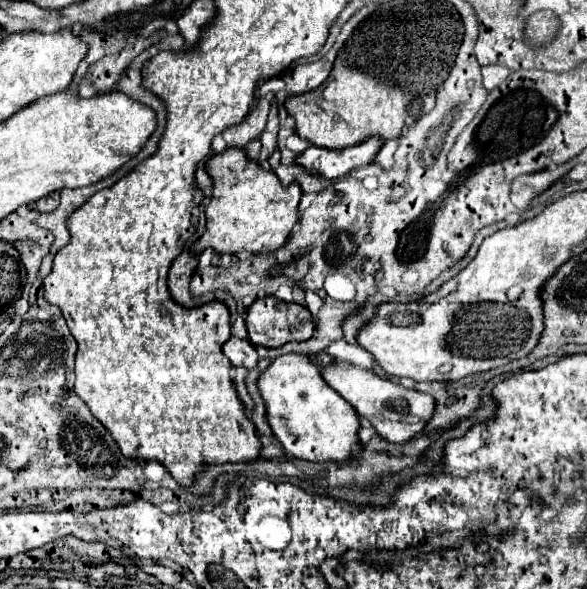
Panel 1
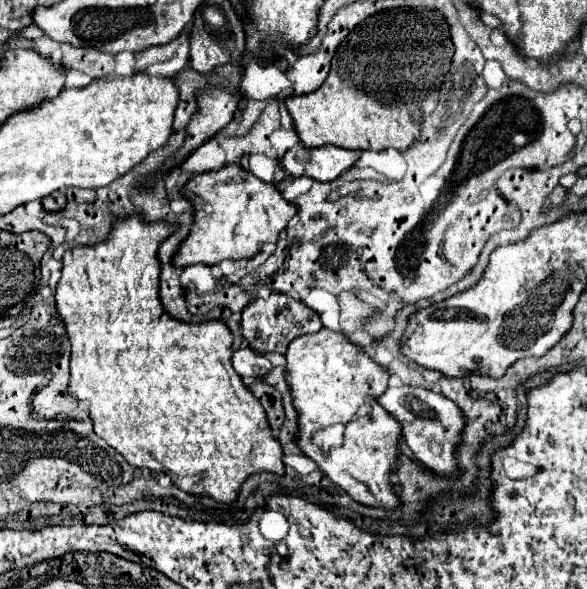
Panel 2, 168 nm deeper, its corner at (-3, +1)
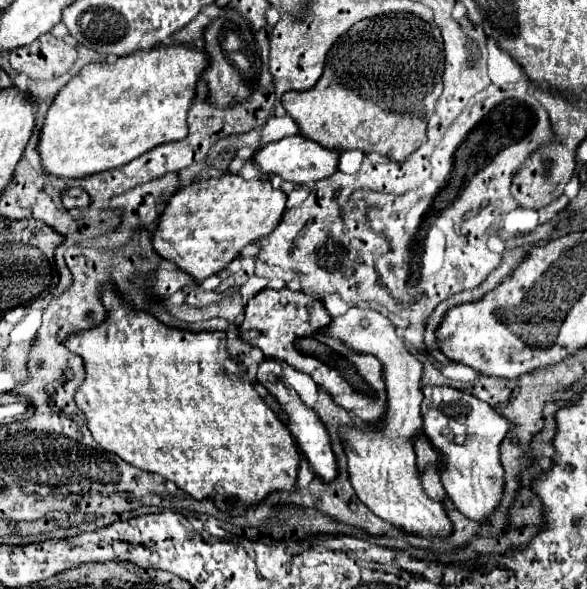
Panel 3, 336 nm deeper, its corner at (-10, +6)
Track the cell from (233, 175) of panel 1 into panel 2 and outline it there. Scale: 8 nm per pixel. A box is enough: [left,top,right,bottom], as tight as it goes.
[175,163,297,267]

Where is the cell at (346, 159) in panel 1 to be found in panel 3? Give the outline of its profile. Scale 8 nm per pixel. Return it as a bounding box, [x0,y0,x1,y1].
[252,136,340,184]

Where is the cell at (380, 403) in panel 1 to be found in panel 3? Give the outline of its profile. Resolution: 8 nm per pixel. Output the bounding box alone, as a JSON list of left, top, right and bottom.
[422,386,514,524]

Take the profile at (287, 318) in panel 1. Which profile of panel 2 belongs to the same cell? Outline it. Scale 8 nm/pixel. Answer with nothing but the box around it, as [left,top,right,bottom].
[241,293,323,353]

